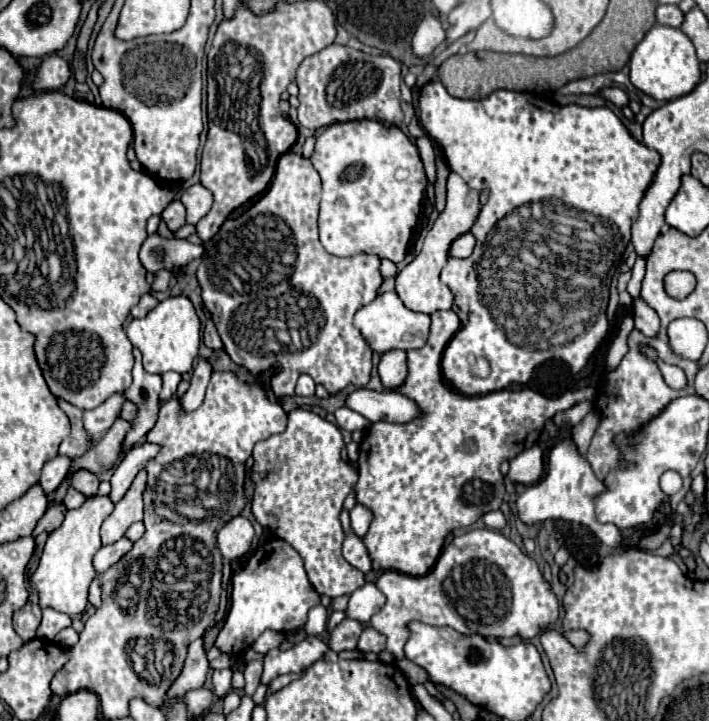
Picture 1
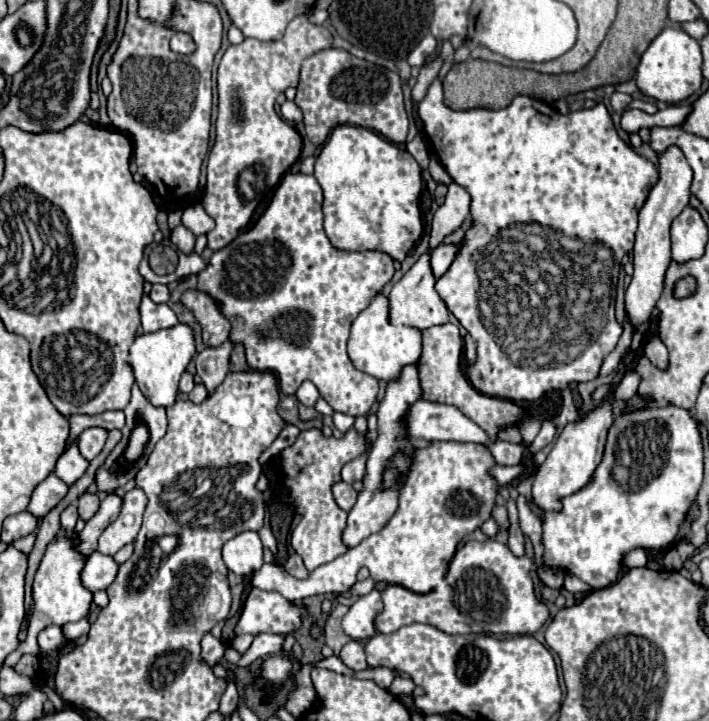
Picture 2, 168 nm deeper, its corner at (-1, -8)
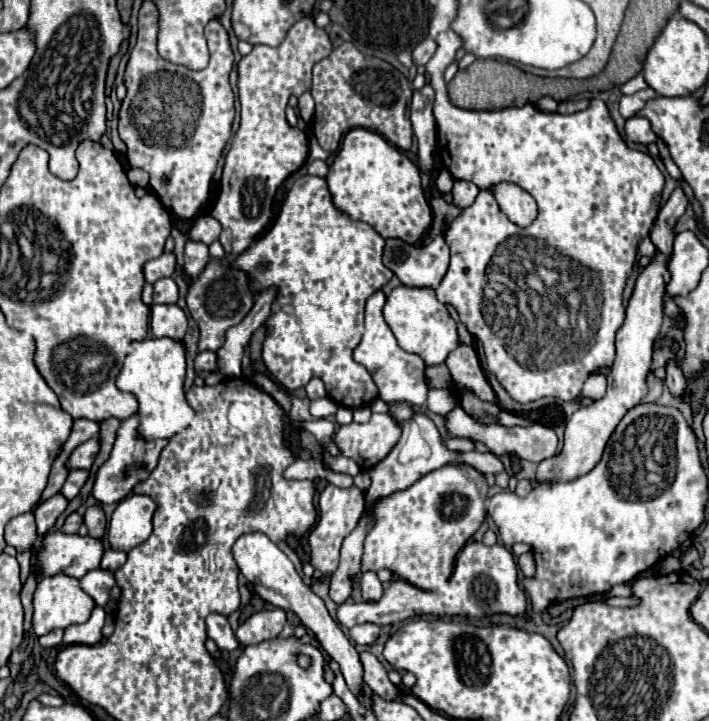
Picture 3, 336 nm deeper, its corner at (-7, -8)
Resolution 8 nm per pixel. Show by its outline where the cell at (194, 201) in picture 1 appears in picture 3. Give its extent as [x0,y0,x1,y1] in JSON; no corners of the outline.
[190,214,222,244]

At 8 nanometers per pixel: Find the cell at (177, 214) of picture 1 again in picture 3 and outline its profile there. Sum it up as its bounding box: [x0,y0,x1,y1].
[184,240,210,278]

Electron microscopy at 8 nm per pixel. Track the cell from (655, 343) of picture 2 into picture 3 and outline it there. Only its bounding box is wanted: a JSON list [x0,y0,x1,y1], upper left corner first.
[664,360,686,396]

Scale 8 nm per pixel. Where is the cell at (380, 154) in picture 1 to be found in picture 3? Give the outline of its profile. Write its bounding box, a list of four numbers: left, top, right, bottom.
[326,128,432,244]

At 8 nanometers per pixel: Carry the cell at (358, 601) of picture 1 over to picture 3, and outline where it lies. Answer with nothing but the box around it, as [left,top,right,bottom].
[350,624,380,644]

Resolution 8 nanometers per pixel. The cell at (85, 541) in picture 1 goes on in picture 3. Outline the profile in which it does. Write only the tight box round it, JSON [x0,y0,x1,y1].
[34,572,94,636]

